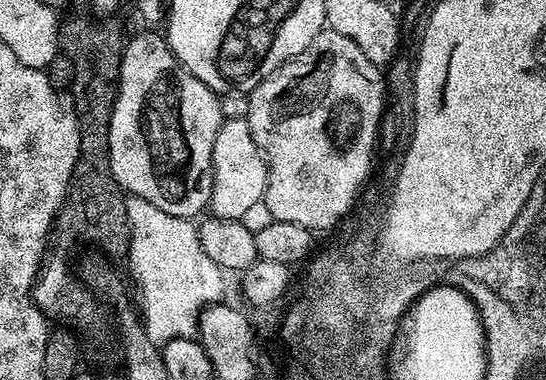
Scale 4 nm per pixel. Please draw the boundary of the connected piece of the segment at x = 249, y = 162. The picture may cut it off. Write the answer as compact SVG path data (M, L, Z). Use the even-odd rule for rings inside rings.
M225 119L214 138L212 171L210 173L212 193L206 202L212 208L211 215L217 220L239 220L250 206L261 203L268 185L268 166L260 154L260 148L250 134L247 119Z

